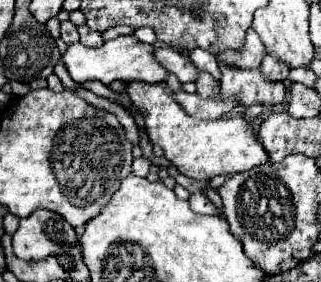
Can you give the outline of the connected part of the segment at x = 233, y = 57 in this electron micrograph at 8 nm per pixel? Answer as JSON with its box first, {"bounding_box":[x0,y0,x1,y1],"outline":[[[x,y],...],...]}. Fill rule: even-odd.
{"bounding_box":[221,29,267,69],"outline":[[[249,29],[247,35],[245,35],[245,43],[243,43],[243,49],[237,51],[237,49],[227,49],[223,51],[221,55],[221,61],[223,63],[229,63],[233,67],[245,67],[245,69],[255,69],[261,65],[263,57],[267,55],[265,51],[265,45],[261,43],[259,35]]]}

